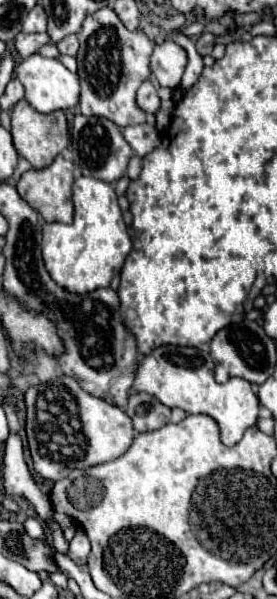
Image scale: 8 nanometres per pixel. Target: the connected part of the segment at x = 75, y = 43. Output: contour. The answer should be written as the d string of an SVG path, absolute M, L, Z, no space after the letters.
M69 34L69 36L63 38L61 42L57 42L57 48L59 48L61 54L71 54L71 56L75 56L77 50L79 50L79 40L77 40L75 34Z

